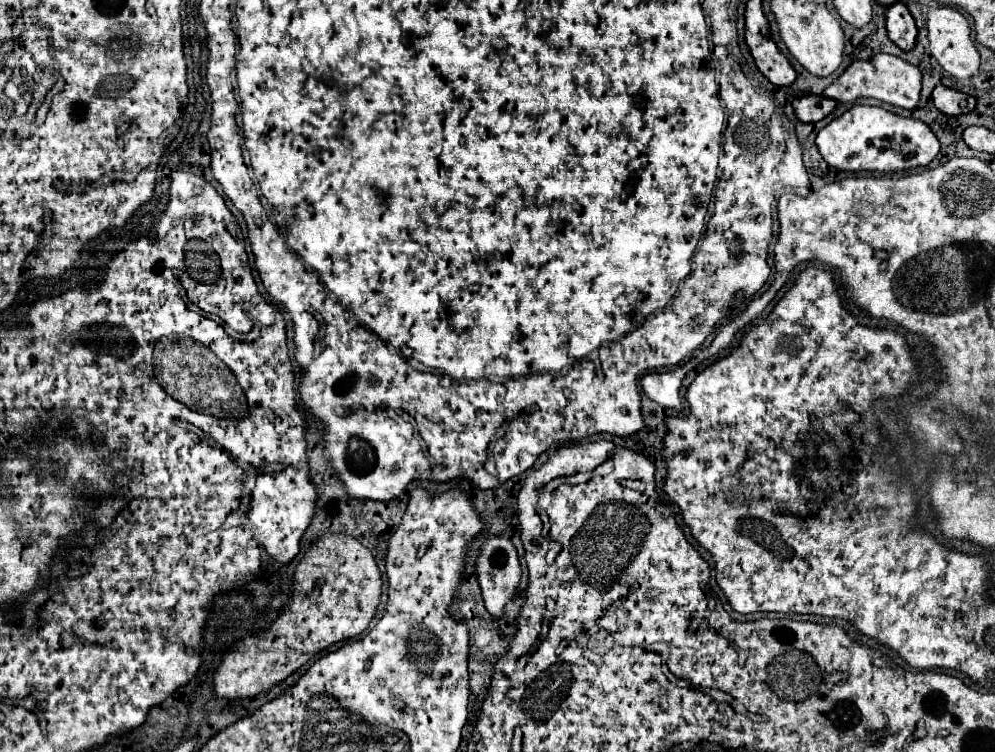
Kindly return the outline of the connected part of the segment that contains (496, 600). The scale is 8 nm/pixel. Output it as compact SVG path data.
M491 536L481 544L481 552L475 558L475 574L481 586L481 596L485 602L485 608L491 614L501 614L503 606L515 596L517 584L521 580L521 566L519 566L519 556L515 546L511 544L511 540L503 538L503 536Z

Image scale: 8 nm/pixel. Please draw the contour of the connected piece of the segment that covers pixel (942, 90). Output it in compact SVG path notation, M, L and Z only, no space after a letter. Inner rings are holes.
M943 84L935 86L933 90L933 102L937 106L937 110L941 110L947 116L959 116L959 114L967 114L975 108L975 98L963 92L957 92L953 88L947 88Z

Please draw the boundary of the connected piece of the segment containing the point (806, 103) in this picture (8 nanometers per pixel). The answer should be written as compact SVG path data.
M801 96L793 100L795 116L801 122L819 122L829 112L833 112L833 108L835 108L835 102L825 96Z

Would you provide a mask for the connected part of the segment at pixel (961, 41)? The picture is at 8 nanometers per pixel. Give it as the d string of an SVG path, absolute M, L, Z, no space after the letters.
M949 6L931 8L927 14L927 38L931 46L931 56L941 64L945 72L955 78L971 78L979 70L979 52L971 42L971 28L967 18Z

